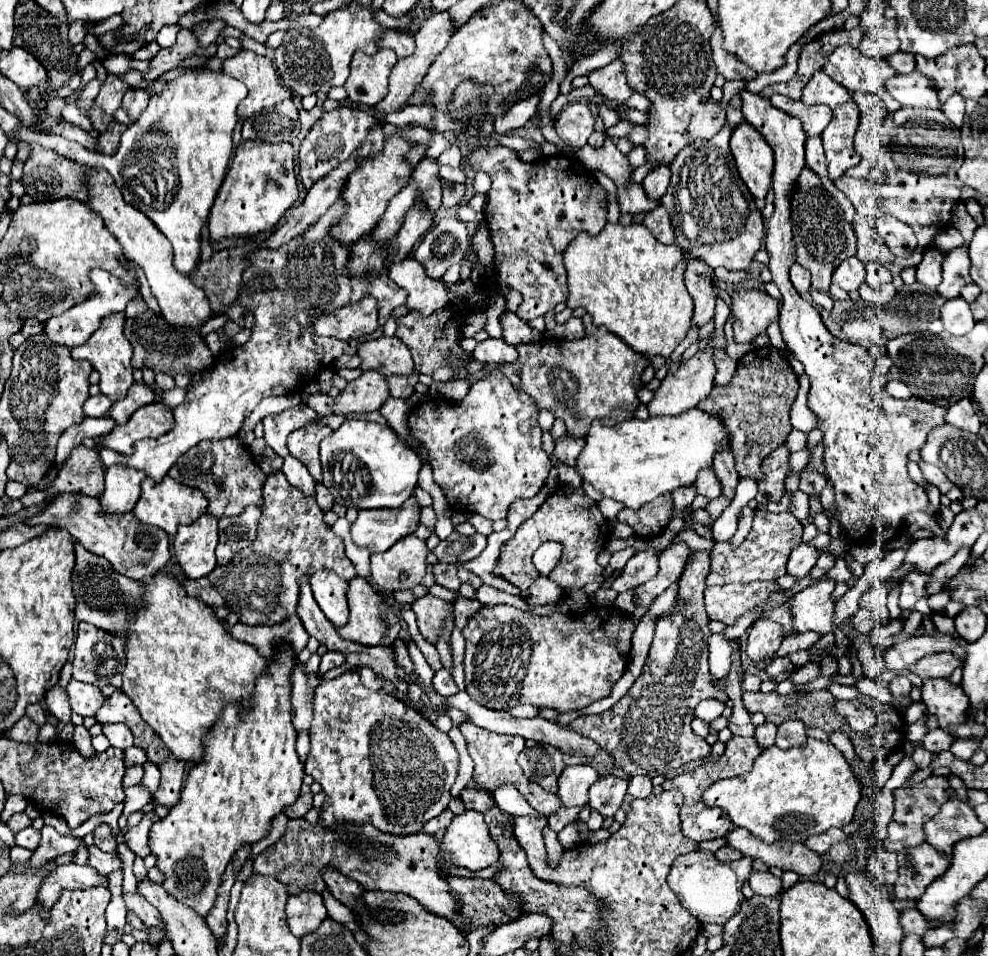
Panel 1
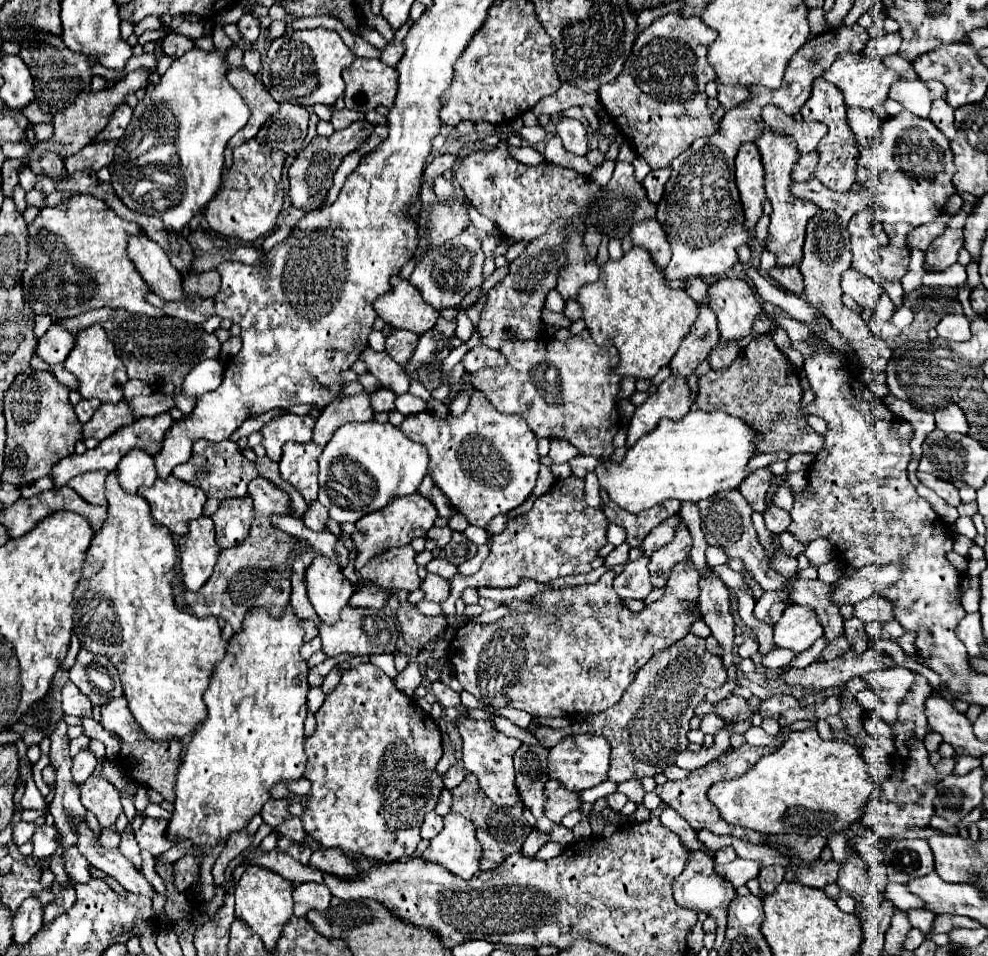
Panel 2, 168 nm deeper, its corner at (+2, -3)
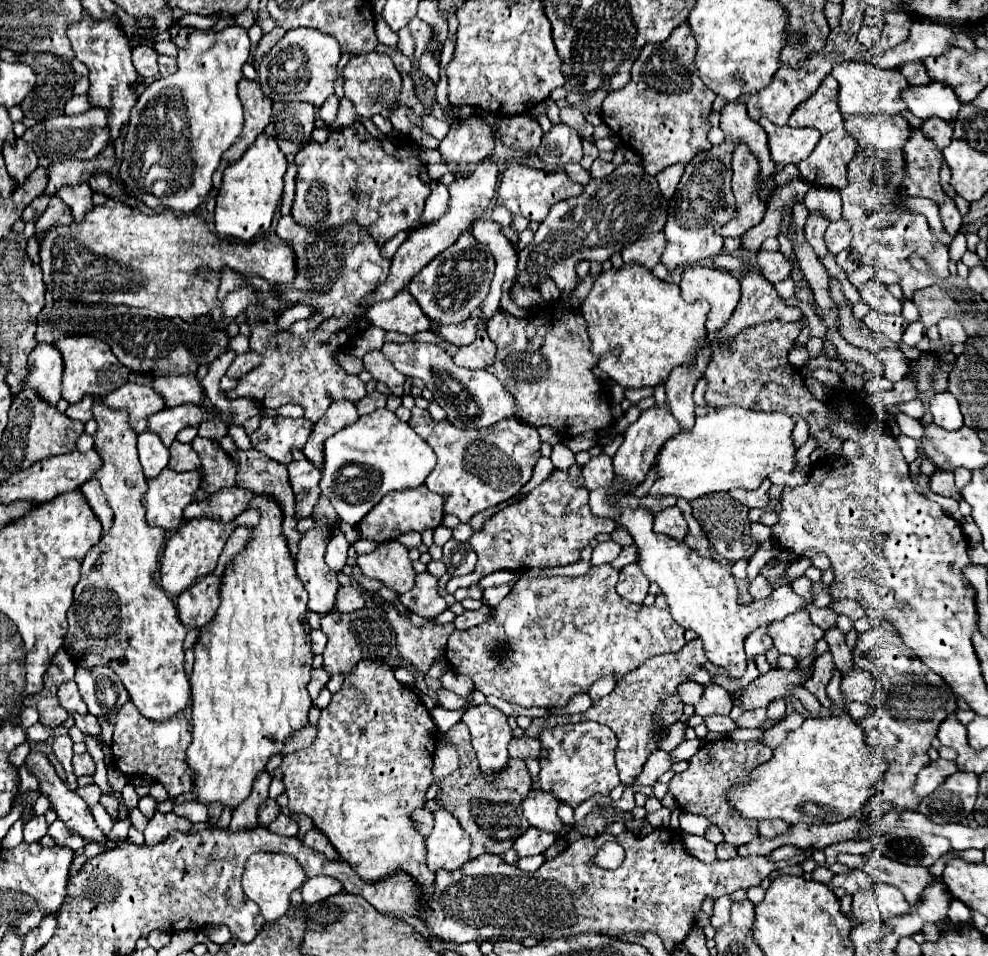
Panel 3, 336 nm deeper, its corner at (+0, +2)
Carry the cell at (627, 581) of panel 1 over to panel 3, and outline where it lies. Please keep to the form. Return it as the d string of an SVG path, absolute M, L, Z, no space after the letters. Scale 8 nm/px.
M633 562L621 570L619 582L617 582L617 594L621 598L641 604L647 596L647 588L649 588L649 580L647 580L647 576L643 576L637 562Z

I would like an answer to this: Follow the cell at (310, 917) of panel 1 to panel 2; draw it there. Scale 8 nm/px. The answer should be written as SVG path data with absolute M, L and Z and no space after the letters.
M303 883L297 885L293 891L293 899L295 899L295 915L297 917L305 917L307 911L317 909L317 911L325 911L329 907L331 901L331 893L325 885L319 883Z

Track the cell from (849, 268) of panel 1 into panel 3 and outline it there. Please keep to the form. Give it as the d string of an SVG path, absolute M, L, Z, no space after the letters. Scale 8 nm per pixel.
M867 280L863 284L857 286L857 292L861 296L861 300L877 312L885 312L885 314L899 314L901 312L901 300L897 300L885 284L877 282L877 280Z

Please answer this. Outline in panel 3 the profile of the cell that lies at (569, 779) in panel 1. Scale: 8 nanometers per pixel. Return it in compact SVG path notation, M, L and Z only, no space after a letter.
M531 790L527 800L523 800L523 814L525 814L525 818L529 820L531 826L537 826L537 828L547 830L547 832L561 834L565 824L561 822L559 814L557 814L559 806L561 806L561 802L555 798L553 792Z

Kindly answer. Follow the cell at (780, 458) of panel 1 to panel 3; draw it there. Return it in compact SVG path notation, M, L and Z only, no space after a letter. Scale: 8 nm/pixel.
M763 480L763 484L757 488L757 490L743 490L743 488L733 488L729 490L729 494L737 500L741 500L741 504L749 506L749 508L765 508L767 502L769 502L769 488L771 488L771 482L769 480Z

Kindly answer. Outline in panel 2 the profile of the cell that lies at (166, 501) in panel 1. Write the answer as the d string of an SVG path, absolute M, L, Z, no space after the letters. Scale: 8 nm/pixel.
M157 479L153 487L141 487L139 495L145 497L151 505L151 515L157 525L167 527L173 535L185 535L189 521L203 515L203 505L207 501L205 493L185 481L175 479Z

